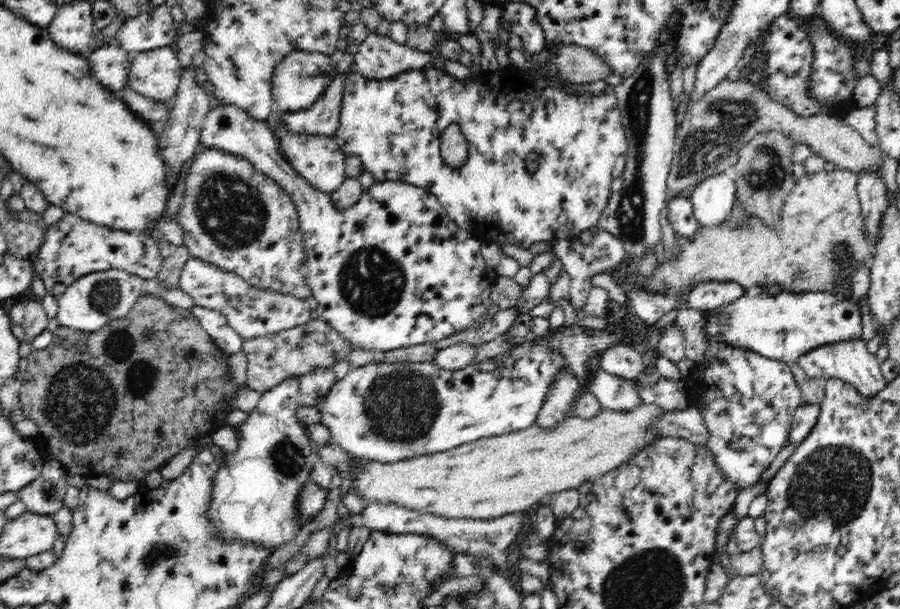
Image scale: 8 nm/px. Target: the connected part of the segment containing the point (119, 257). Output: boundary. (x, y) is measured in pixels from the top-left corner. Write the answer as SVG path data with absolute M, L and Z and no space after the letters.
M72 213L49 225L44 242L37 252L38 260L33 264L35 274L44 281L48 294L56 298L62 295L74 282L92 272L110 269L126 271L142 280L157 280L166 260L158 251L159 246L145 232L126 232L101 227Z

